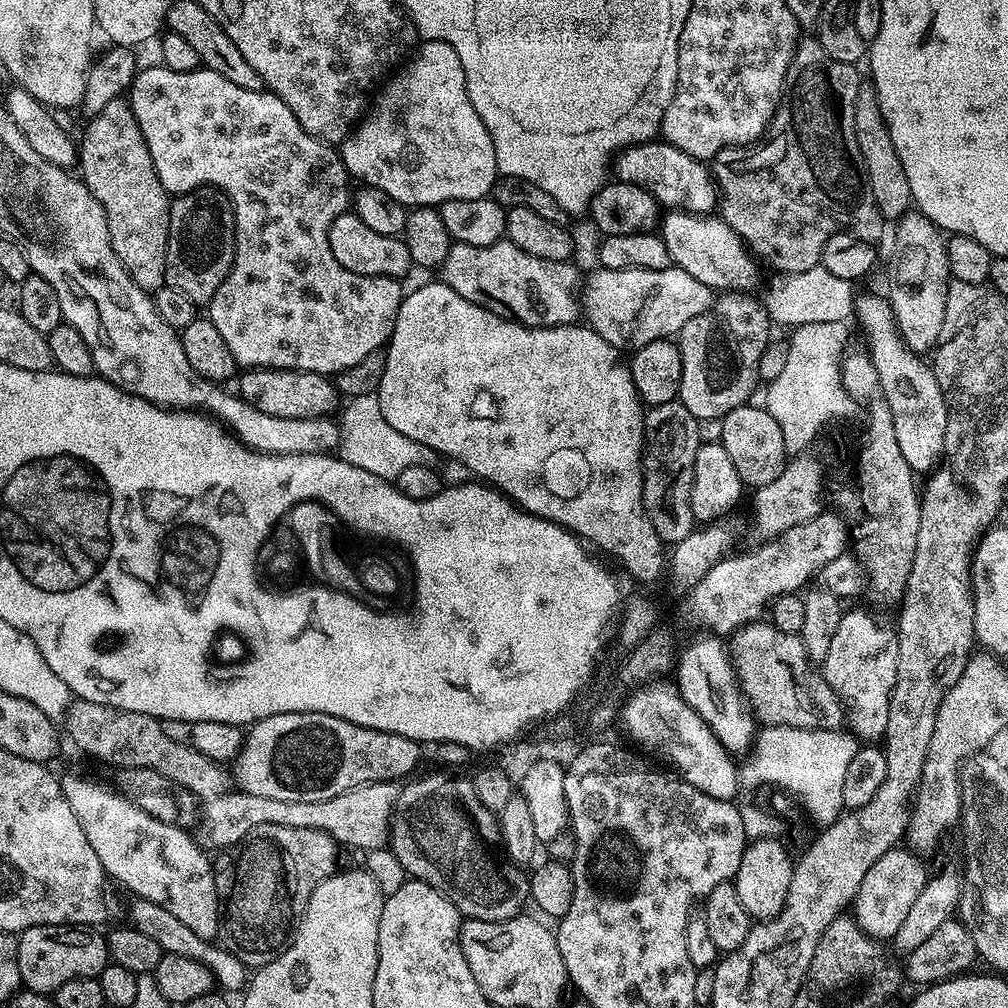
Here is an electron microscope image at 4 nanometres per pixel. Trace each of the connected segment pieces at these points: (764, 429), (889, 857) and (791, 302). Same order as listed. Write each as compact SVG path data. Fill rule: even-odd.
M749 402L730 410L730 414L726 414L718 424L718 443L726 450L726 454L730 454L730 459L738 470L738 478L742 478L744 485L752 490L774 482L774 478L782 474L785 464L790 459L786 442L782 438L782 426L774 422L767 408L755 408L754 405L755 403Z
M897 846L886 850L886 854L882 854L874 866L870 866L866 878L862 878L862 886L858 886L854 901L854 919L857 927L869 938L877 942L888 942L894 934L898 934L898 926L902 926L906 914L910 914L914 898L918 898L930 879L930 873L919 860L907 847Z
M816 265L808 271L798 271L783 275L774 283L764 305L768 317L773 323L786 325L786 328L809 325L811 322L847 321L854 312L855 291L853 283L844 278L835 277L824 265Z

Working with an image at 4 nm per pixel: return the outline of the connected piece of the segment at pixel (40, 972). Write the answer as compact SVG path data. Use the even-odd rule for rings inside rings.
M43 924L19 933L18 970L21 985L32 992L54 994L58 990L58 986L63 986L65 982L74 982L74 978L90 978L91 976L98 978L104 967L110 962L110 957L107 939L96 932L99 931L71 924Z

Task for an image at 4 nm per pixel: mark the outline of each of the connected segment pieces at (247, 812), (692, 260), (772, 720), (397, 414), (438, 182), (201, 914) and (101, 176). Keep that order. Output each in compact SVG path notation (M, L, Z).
M383 780L377 784L351 788L322 802L282 802L282 798L266 798L262 794L229 790L225 796L203 801L198 812L198 840L205 849L227 850L246 838L254 826L294 826L322 830L334 837L337 845L361 848L361 853L367 854L389 843L392 809L396 806L400 789L399 783Z
M672 210L663 217L658 234L666 242L666 250L670 250L673 265L686 270L703 286L721 293L745 294L759 286L761 261L753 255L744 239L719 215Z
M753 622L736 629L727 641L736 683L753 717L764 726L834 728L845 723L840 700L822 678L804 672L810 661L795 632L783 632L775 623Z
M442 282L435 283L424 284L413 292L409 291L404 301L400 303L392 337L388 339L386 345L386 370L382 374L382 382L378 389L382 414L386 414L386 422L390 422L390 426L394 426L398 434L414 438L414 442L432 449L433 453L440 455L441 452L444 456L453 456L458 463L465 464L476 475L473 477L495 486L525 512L531 512L533 516L540 516L544 520L553 520L560 527L583 538L589 545L592 543L594 547L617 556L634 575L640 576L644 572L648 580L654 579L659 572L661 575L666 568L666 548L658 538L658 534L654 534L650 518L646 518L642 498L646 408L636 394L632 370L622 352L583 323L556 324L553 328L529 328L526 324L519 324L517 320L494 314L462 298L462 294L454 294L454 290L450 290L450 286Z
M424 40L421 45L420 49L415 49L416 57L414 52L407 61L409 64L405 63L379 89L366 115L339 145L344 169L353 181L360 180L356 182L369 188L386 190L390 198L405 206L439 206L454 198L482 198L491 193L498 179L494 142L478 110L474 110L474 102L470 102L462 61L454 46L441 40Z
M65 775L62 783L66 802L70 802L70 810L74 810L74 818L78 818L78 826L82 826L105 873L111 879L113 876L122 887L129 888L133 897L160 904L194 934L198 934L199 938L215 941L220 931L221 915L220 903L216 897L216 872L214 864L212 868L208 861L209 853L193 837L192 841L183 827L163 824L138 806L132 805L119 791L107 792L102 785L95 784L92 780L79 780L76 776Z
M117 98L106 103L87 123L89 124L84 128L84 137L79 137L78 140L79 175L90 190L90 194L98 198L106 214L114 254L118 254L122 266L128 271L134 283L143 292L154 294L159 288L165 287L166 246L172 209L170 193L164 189L154 170L154 158L150 158L146 138L142 138L142 126L138 126L138 118L134 118L134 110L127 99Z

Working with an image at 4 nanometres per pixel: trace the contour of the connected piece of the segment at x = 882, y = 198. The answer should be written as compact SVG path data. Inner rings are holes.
M868 82L861 83L854 102L854 138L858 138L864 173L868 176L870 190L874 190L874 202L878 202L878 210L885 221L899 220L913 207L910 181L906 178L906 170L902 170L902 158L898 158L898 150L894 150L886 118L882 118L882 106L878 106L876 90Z

